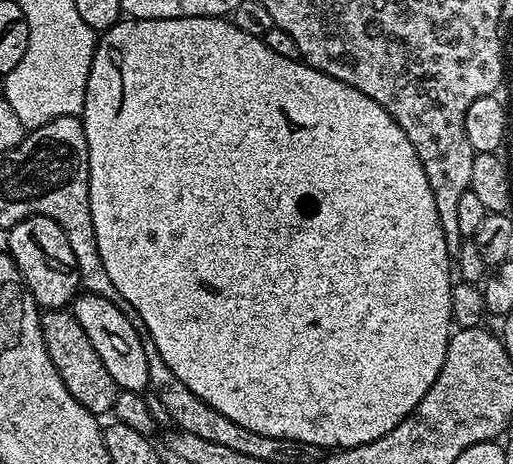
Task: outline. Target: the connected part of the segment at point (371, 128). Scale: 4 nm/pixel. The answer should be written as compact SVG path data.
M126 17L98 37L85 89L83 125L89 153L91 220L95 228L95 240L99 244L99 256L103 256L103 268L107 268L107 276L111 276L111 284L119 288L121 302L136 315L139 322L141 317L140 325L144 333L149 334L155 348L159 348L159 356L163 356L167 368L171 368L171 372L175 372L175 376L179 376L179 380L183 380L183 384L187 384L187 388L191 388L191 392L195 392L199 400L215 408L215 412L223 412L227 420L235 420L239 428L247 428L259 436L285 438L288 442L302 442L305 446L318 448L324 446L344 448L379 440L379 436L391 432L391 428L399 425L417 407L419 400L423 400L427 388L435 384L435 376L439 376L439 368L443 368L451 327L454 325L452 292L455 282L454 279L449 279L451 251L447 248L447 240L439 224L439 212L435 212L435 196L431 196L431 184L427 180L427 172L423 172L423 164L419 164L419 156L411 140L407 140L407 132L403 132L403 128L399 128L396 120L382 106L375 104L371 96L363 96L363 92L343 84L343 80L335 80L319 72L314 66L308 66L304 60L279 56L279 52L271 52L264 38L247 36L247 32L239 32L239 28L235 28L235 24L224 17Z

